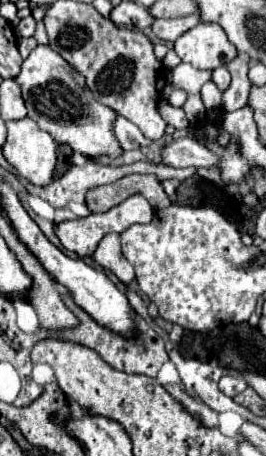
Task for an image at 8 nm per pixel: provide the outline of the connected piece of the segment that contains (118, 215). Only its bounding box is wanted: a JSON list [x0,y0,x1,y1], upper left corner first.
[56,195,154,257]

